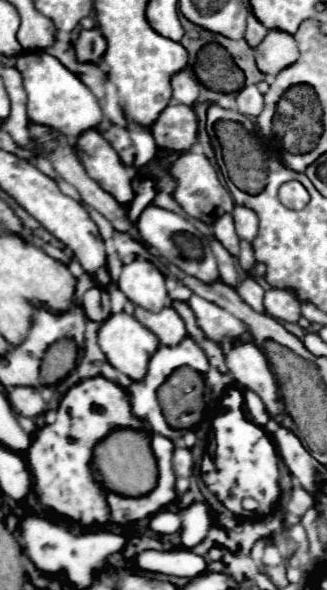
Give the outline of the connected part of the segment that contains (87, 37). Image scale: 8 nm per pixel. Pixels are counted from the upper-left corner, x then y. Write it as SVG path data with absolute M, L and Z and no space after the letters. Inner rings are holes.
M83 29L75 45L75 53L81 63L99 63L105 49L107 49L107 43L99 29L89 29L89 31Z

